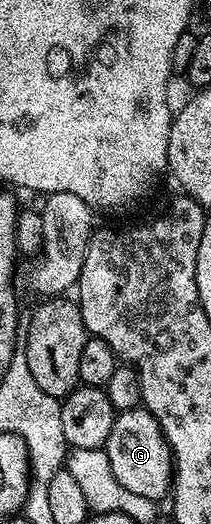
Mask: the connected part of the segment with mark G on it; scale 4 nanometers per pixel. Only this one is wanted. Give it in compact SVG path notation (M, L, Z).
M137 408L119 411L103 449L110 462L110 472L114 472L114 480L118 480L122 488L138 496L146 496L146 500L157 504L169 497L174 477L172 450L160 431L156 417L149 410Z

